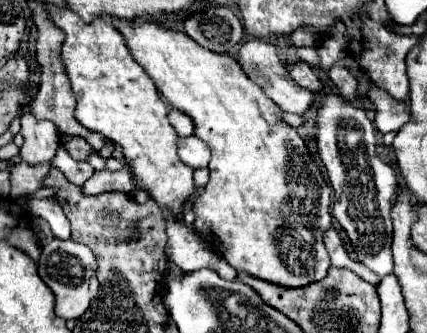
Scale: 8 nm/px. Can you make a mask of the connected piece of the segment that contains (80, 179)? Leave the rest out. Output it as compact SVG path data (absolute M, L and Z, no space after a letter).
M62 144L56 150L52 166L58 168L68 178L68 182L72 182L72 184L84 184L94 174L94 168L88 162L72 160L72 156L68 156L68 150Z

